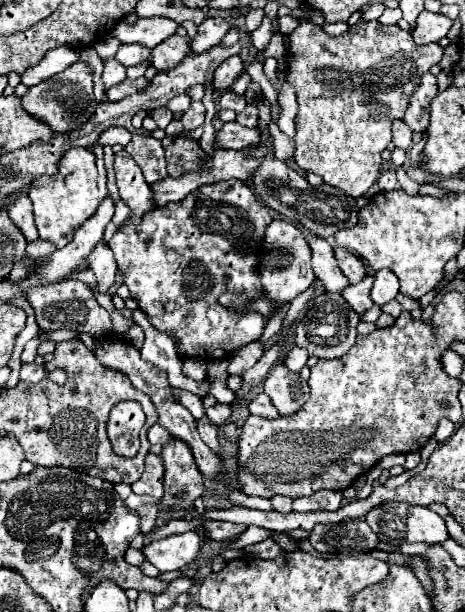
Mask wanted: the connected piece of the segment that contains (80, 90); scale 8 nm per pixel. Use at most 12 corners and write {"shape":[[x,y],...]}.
{"shape":[[86,63],[34,85],[22,97],[30,115],[68,133],[94,115]]}

